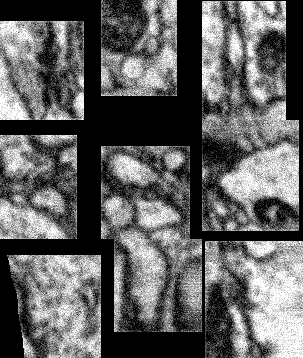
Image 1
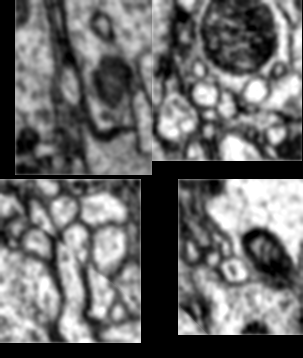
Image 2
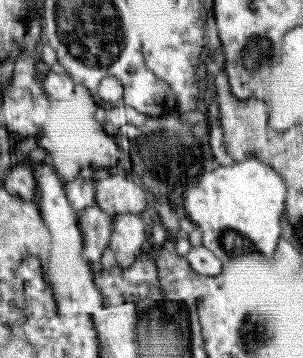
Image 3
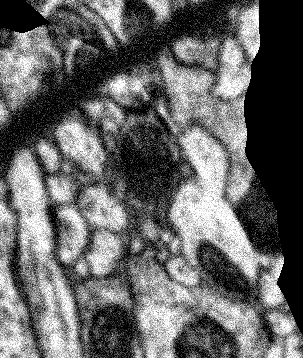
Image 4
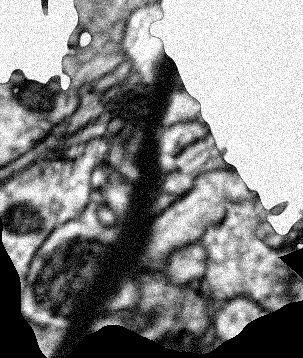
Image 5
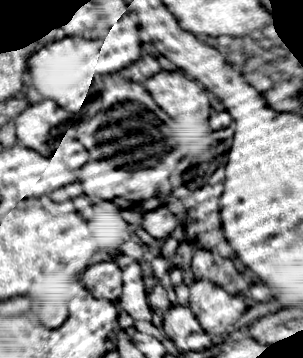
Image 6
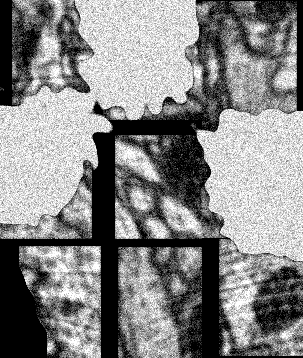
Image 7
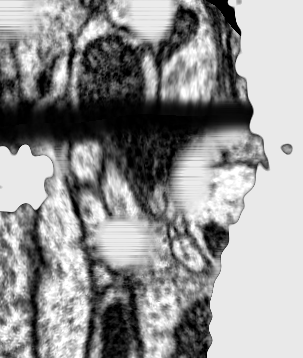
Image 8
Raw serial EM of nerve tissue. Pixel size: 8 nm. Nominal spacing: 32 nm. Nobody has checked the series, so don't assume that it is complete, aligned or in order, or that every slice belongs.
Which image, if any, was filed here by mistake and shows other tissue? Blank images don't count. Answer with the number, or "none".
6

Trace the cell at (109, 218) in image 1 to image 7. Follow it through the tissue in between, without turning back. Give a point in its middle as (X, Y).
(142, 200)

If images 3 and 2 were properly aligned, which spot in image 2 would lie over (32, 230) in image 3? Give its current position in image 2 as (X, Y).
(43, 286)

